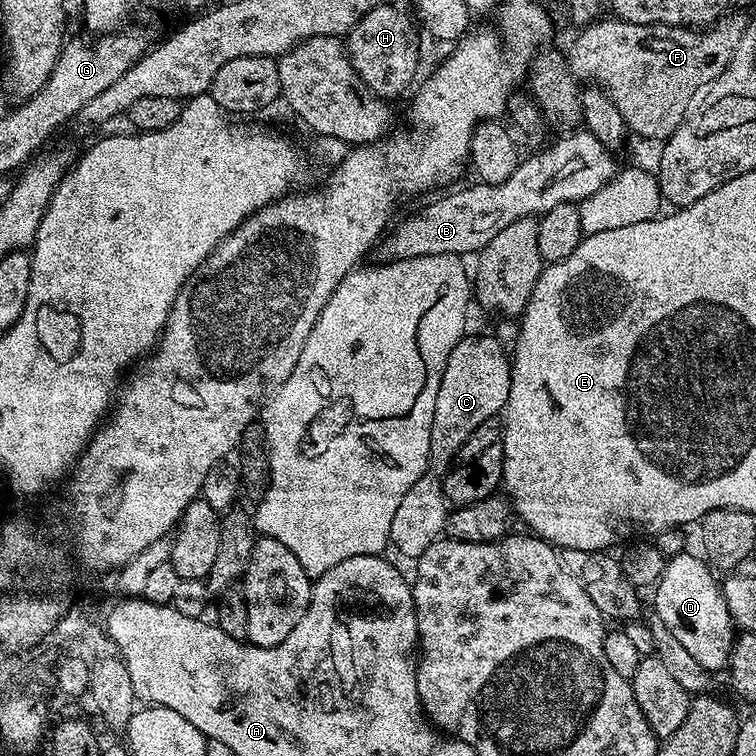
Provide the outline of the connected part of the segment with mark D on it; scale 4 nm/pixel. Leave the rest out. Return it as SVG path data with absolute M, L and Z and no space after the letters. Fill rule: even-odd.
M684 552L665 563L662 578L654 586L654 612L662 618L662 622L666 622L666 630L670 630L670 634L686 646L687 652L702 662L709 672L716 674L719 668L720 671L727 669L732 653L734 625L717 573L699 555L696 556Z

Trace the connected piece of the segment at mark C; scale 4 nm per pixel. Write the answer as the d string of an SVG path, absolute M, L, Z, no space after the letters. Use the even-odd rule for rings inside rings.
M468 334L455 344L443 370L442 382L439 383L434 422L431 423L430 430L428 470L422 479L436 480L436 488L443 484L443 478L459 457L462 443L466 442L482 422L487 418L497 417L508 404L511 377L511 359L505 345L495 335Z

